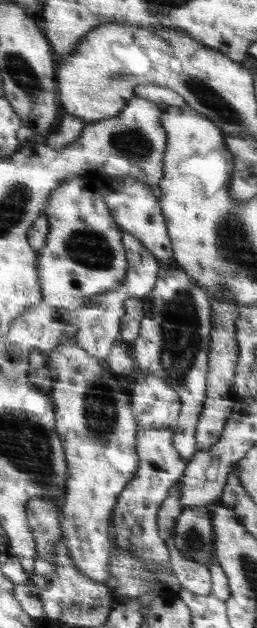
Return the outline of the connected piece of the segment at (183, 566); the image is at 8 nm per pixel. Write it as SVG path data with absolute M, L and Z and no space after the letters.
M174 531L165 540L170 553L170 566L172 573L180 580L183 589L195 595L206 596L212 593L212 581L208 566L201 565L183 555L174 543Z

